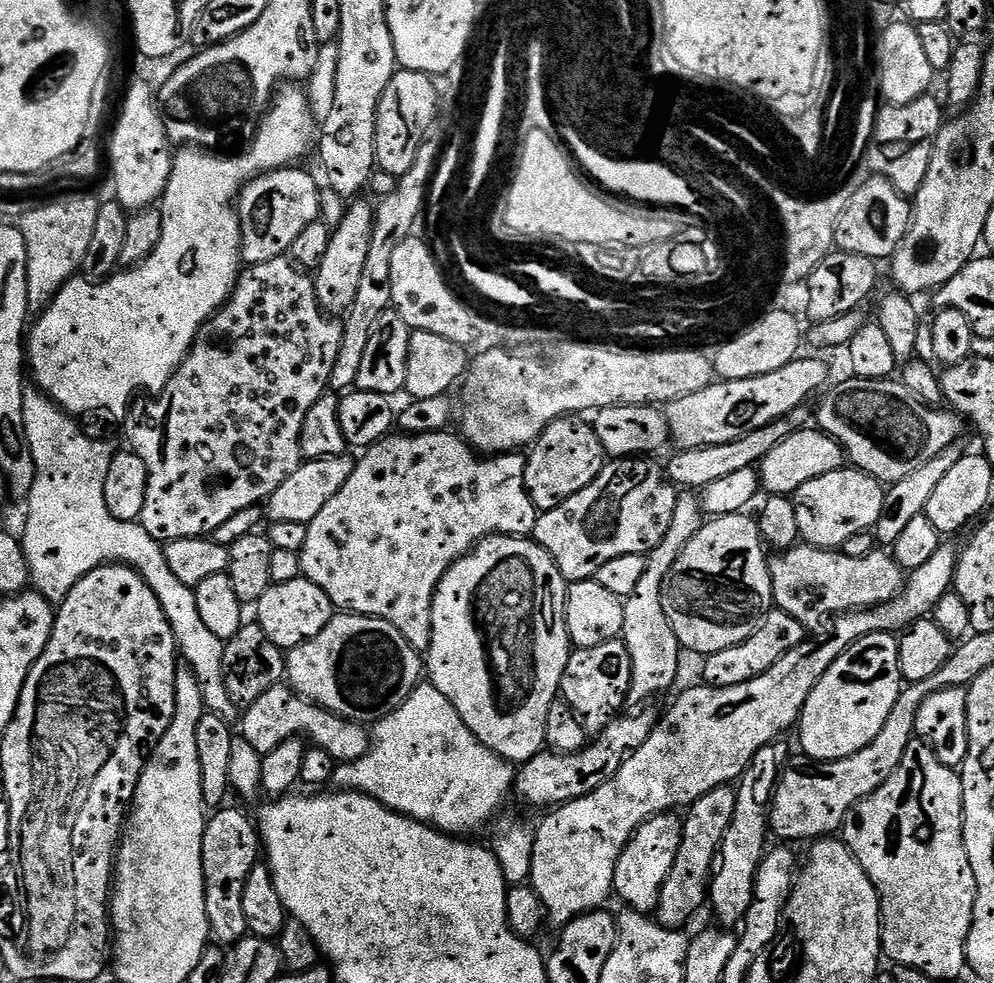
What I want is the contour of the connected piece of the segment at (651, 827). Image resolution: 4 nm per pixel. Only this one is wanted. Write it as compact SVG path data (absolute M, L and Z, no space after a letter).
M675 811L658 814L642 826L638 826L626 850L622 850L622 858L618 858L618 866L614 870L612 886L615 895L617 897L620 895L621 905L630 907L636 912L655 913L662 886L678 858L683 833L684 821Z

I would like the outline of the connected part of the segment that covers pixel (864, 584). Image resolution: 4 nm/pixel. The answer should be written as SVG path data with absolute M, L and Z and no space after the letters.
M800 542L795 548L777 551L769 559L768 569L772 579L772 599L775 607L781 612L790 614L790 618L798 618L798 622L802 622L806 630L812 630L823 620L831 621L846 612L877 608L879 604L895 600L906 583L905 569L901 568L895 555L888 550L877 550L862 558L850 558L850 554L846 554L843 550L815 548L812 544Z

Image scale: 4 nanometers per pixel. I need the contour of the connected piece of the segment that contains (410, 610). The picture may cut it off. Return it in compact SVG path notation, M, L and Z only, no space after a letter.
M441 430L439 432L427 432L426 434L389 434L383 440L373 444L371 448L363 453L364 457L356 460L354 474L350 474L350 482L322 506L318 518L314 518L307 525L306 542L299 550L302 562L302 573L310 582L322 586L330 598L333 609L344 614L355 614L358 616L373 616L379 620L390 622L390 626L397 628L414 646L417 652L427 653L432 641L432 603L438 582L450 570L454 562L461 560L467 552L472 551L481 540L487 536L523 536L531 537L536 531L537 511L534 502L530 502L530 494L526 490L524 475L526 474L526 459L519 451L501 452L499 454L478 454L476 449L468 445L463 436L452 430Z

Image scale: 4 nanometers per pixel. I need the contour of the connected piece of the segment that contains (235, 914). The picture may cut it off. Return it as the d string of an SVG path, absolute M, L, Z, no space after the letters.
M221 807L207 817L202 838L202 870L208 931L211 939L220 946L237 944L241 938L249 935L242 911L242 890L250 870L256 867L262 856L262 841L253 817L251 820L246 813L228 807Z

